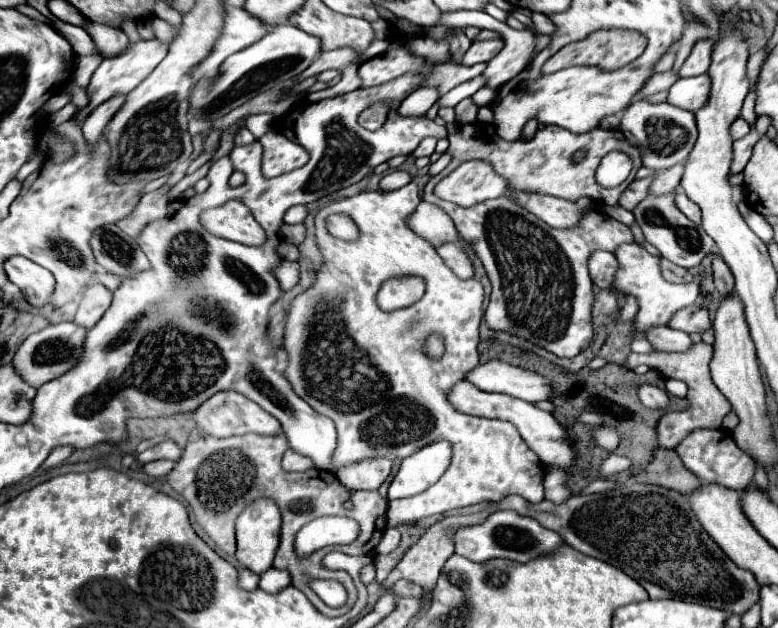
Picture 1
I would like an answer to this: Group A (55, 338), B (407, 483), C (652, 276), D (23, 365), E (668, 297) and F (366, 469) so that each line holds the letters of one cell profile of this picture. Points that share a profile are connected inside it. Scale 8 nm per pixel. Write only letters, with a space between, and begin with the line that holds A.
A D
B
C E
F

